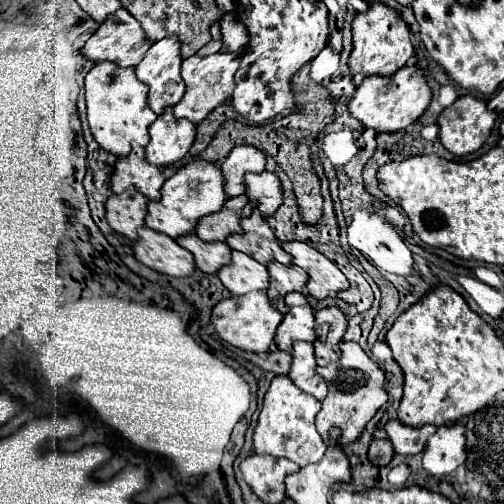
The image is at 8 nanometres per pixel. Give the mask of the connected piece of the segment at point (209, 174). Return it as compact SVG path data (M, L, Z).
M196 160L186 166L182 166L172 178L168 178L162 186L162 198L158 202L148 202L148 214L146 214L146 226L164 232L170 238L180 238L184 234L192 234L198 220L202 216L214 214L222 208L226 196L224 196L224 178L218 168L218 164Z

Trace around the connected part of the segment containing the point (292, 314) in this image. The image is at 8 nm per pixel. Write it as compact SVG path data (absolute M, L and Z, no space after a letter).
M300 292L286 294L284 302L290 310L284 316L284 320L280 322L274 342L276 342L278 350L290 352L292 344L296 340L304 340L304 342L316 340L316 332L314 332L316 324L314 324L314 312L310 310L310 304L304 298L304 294L300 294Z

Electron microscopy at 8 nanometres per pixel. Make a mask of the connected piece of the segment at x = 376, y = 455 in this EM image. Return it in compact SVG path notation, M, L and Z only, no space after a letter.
M372 440L370 450L368 450L368 460L374 466L386 466L394 456L392 444L388 440Z

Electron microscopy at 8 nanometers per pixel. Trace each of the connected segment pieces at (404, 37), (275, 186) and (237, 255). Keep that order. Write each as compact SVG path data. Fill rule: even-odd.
M380 2L370 4L368 12L356 14L352 22L352 38L354 38L354 48L348 60L350 74L388 78L396 70L400 70L408 62L408 58L414 54L408 24L392 8Z
M266 170L260 174L246 174L244 182L246 182L244 194L248 196L248 204L244 206L242 214L248 216L256 208L264 218L272 216L282 204L282 188L276 174Z
M232 250L232 260L218 272L220 282L236 296L248 294L252 290L268 290L270 276L266 266L256 262L252 256Z

